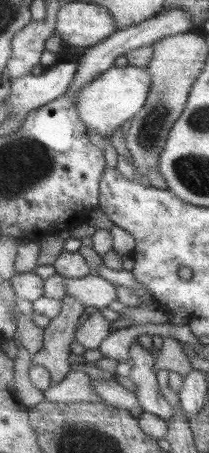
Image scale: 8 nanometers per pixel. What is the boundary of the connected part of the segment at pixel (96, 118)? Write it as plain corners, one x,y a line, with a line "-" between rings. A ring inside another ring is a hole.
126,65
121,68
109,68
96,80
87,84
75,99
88,130
92,129
104,136
110,136
116,132
118,126
132,120
142,110
146,101
149,100
152,88
153,74
148,66
139,68
138,66

